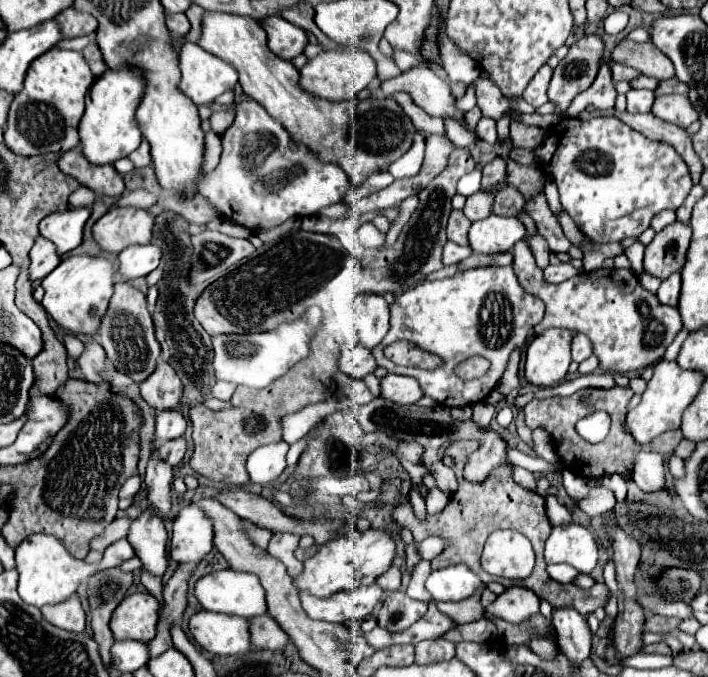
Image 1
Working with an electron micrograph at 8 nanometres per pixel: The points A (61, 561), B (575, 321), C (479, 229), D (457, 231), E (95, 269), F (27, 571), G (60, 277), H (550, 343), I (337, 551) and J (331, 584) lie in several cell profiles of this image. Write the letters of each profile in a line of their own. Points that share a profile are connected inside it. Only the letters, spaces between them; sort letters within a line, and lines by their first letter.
A F
B
C
D
E G
H
I J

